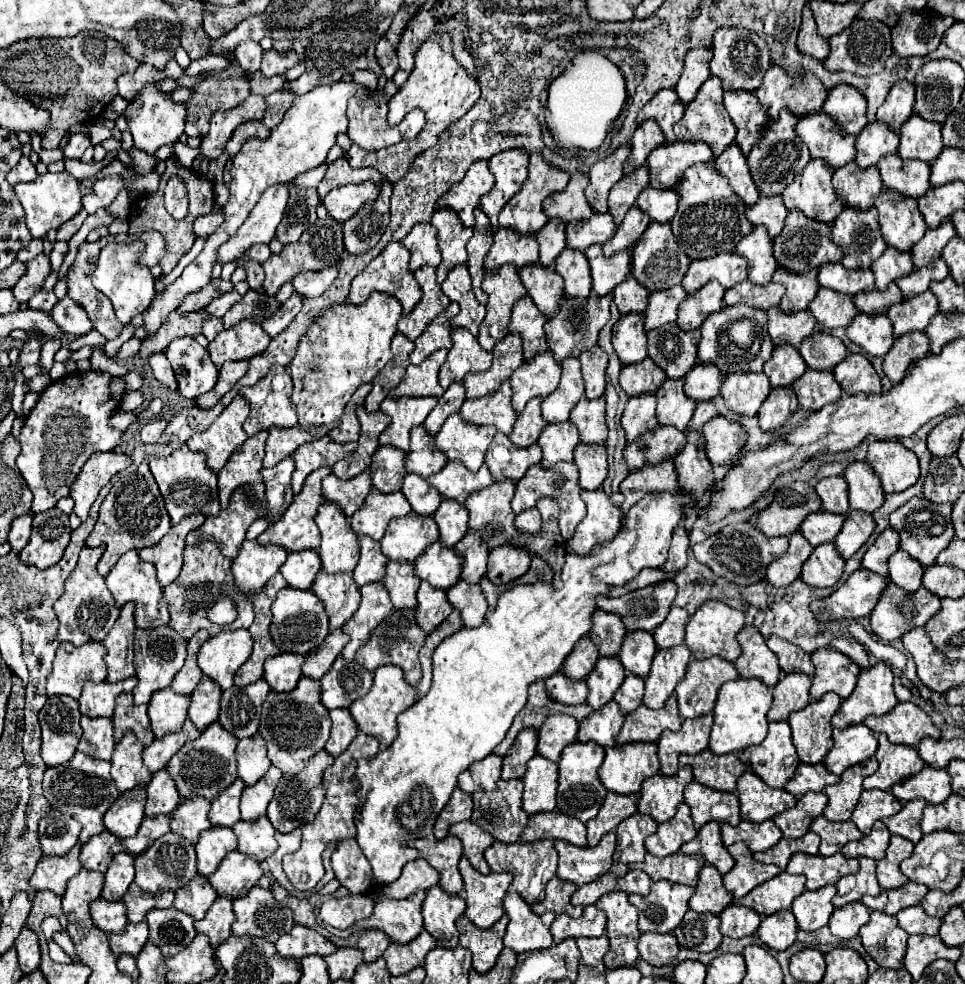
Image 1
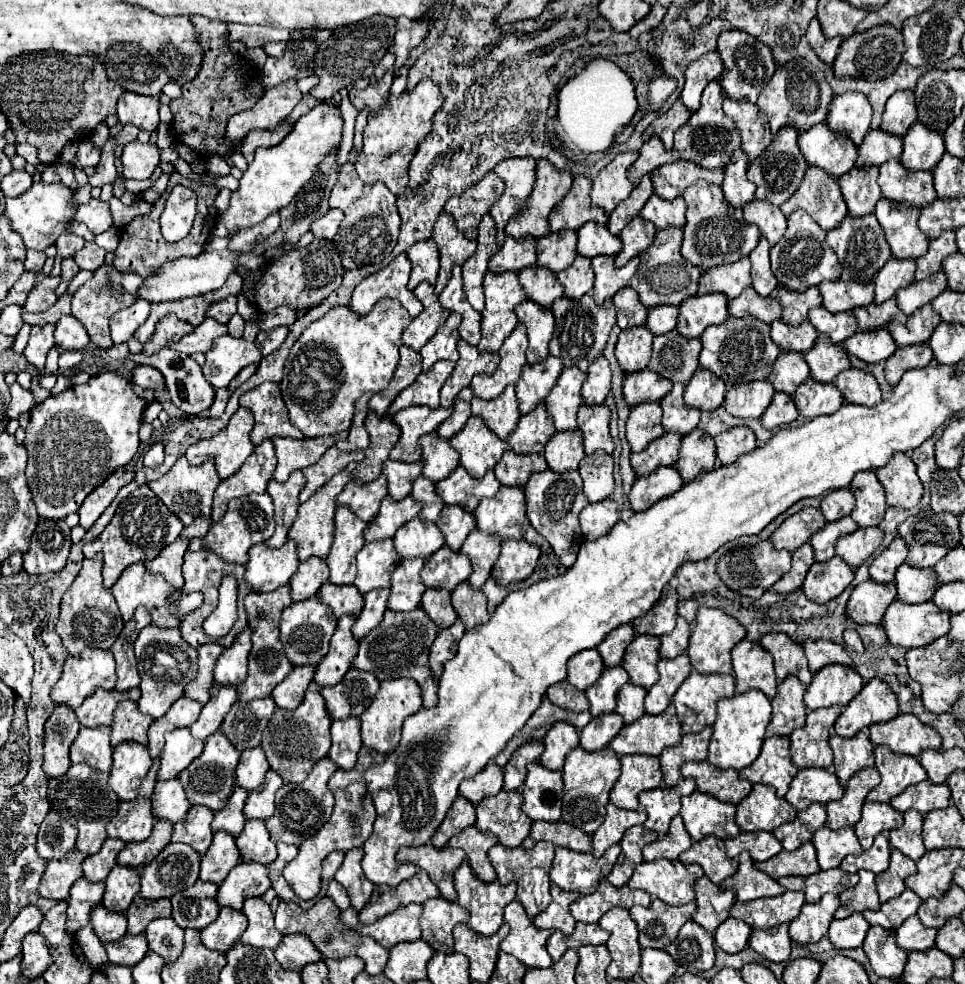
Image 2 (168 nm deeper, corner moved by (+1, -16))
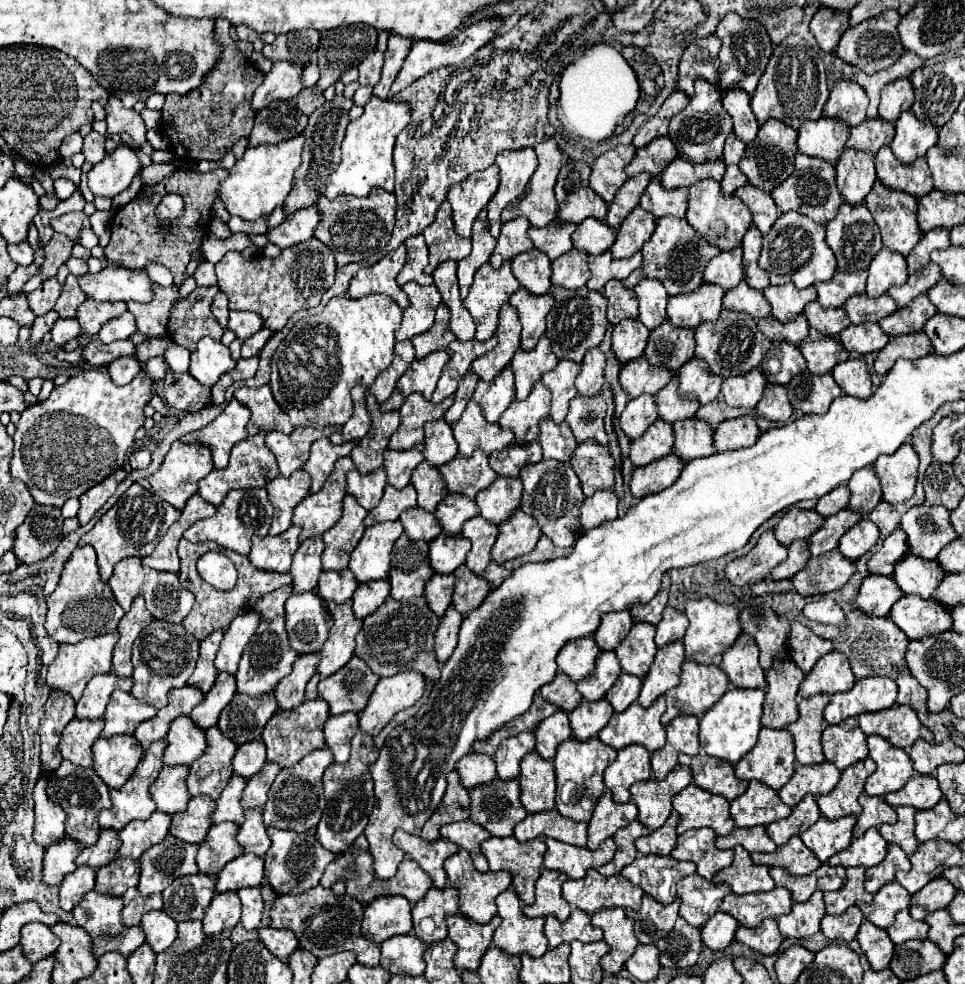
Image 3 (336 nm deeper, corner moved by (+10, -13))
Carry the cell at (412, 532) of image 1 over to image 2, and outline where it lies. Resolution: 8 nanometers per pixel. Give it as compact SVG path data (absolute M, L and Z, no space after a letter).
M409 520L393 538L395 550L401 558L429 558L437 552L445 540L435 524L427 524L427 520Z

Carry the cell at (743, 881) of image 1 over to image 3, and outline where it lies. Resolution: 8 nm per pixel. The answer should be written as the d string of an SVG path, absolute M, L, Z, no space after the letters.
M734 847L734 861L730 867L718 871L712 879L714 883L728 883L737 895L772 891L774 881L768 875L766 865L752 865L750 853L742 847Z

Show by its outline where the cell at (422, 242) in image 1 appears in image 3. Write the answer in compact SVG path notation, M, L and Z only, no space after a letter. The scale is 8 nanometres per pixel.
M414 235L410 239L404 241L408 257L406 257L406 265L404 269L398 273L398 285L402 287L408 281L416 281L418 285L430 285L432 277L428 277L424 273L424 267L428 265L428 249L424 243L422 235Z

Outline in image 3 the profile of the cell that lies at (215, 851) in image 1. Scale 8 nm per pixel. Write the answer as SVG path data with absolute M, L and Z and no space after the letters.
M216 823L210 827L208 837L204 843L200 843L198 849L198 869L206 875L216 875L228 861L236 859L244 853L244 849L236 843L234 833L238 825L234 823Z

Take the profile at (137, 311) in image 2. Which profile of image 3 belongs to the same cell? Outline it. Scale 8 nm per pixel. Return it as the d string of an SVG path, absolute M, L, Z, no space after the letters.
M124 311L120 317L114 317L108 323L104 323L98 337L100 337L102 343L112 343L112 341L118 341L118 339L128 339L134 331L136 331L134 315Z

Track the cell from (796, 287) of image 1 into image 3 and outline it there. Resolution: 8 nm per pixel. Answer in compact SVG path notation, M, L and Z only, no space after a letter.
M784 283L780 287L768 285L764 289L764 297L768 299L768 303L772 305L772 315L782 321L788 323L792 321L798 313L802 313L802 309L806 307L806 303L816 301L816 291L814 287L808 289L796 289L790 283Z

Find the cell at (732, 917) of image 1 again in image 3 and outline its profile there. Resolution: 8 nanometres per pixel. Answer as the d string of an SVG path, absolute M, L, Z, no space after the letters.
M718 911L706 921L706 925L702 925L702 941L712 951L724 951L734 941L736 929L738 921L732 915Z

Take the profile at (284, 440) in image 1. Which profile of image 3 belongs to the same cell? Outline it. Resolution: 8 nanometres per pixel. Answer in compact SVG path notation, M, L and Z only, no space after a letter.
M296 427L290 435L280 431L270 431L266 435L266 445L274 453L278 461L278 469L282 477L288 477L292 471L302 469L308 459L310 447L314 441L324 437L324 431L314 427Z

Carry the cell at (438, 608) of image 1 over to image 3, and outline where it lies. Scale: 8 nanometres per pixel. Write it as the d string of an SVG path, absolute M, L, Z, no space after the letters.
M434 575L424 589L424 599L428 603L428 607L442 617L444 611L450 607L452 603L452 591L454 591L454 575L450 577L442 577L442 575Z

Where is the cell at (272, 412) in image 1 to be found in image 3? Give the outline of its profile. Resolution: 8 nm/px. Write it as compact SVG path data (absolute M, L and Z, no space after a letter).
M270 385L240 387L234 391L234 397L252 411L250 421L246 425L250 435L256 435L258 431L282 431L288 435L294 431L286 413L276 405L270 393Z

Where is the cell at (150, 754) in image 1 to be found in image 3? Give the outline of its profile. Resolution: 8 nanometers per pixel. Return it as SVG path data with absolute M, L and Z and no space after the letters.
M178 717L172 721L164 749L164 767L190 765L206 749L206 737L200 727L196 727L188 717Z

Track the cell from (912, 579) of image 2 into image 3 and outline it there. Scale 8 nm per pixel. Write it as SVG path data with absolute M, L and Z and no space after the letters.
M906 555L902 561L898 561L892 575L906 595L918 595L922 599L932 597L942 577L944 571L936 561L926 561L914 555Z

